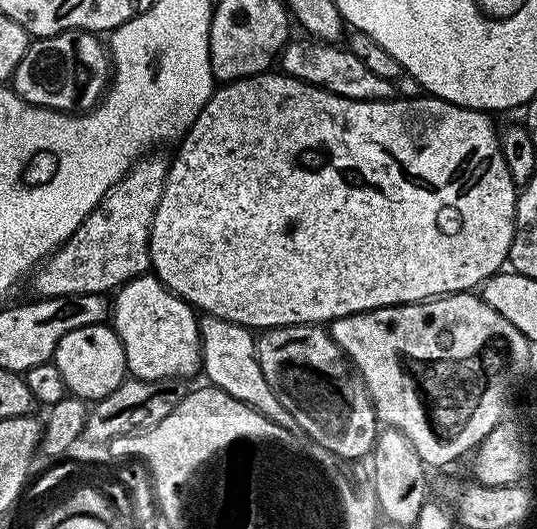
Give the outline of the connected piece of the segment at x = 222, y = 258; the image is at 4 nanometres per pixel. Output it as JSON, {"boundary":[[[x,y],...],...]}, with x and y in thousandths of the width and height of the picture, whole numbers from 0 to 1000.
{"boundary":[[[523,134],[479,138],[475,146],[449,146],[443,153],[408,159],[387,195],[372,210],[359,236],[346,246],[337,261],[339,276],[331,282],[324,304],[315,306],[305,346],[305,369],[298,369],[298,391],[291,391],[291,406],[279,431],[279,505],[285,522],[292,524],[318,554],[348,569],[363,586],[378,594],[428,605],[432,611],[456,614],[467,626],[512,622],[523,614],[588,614],[613,611],[628,599],[646,599],[657,592],[683,592],[687,584],[719,584],[724,577],[775,577],[780,569],[797,569],[812,561],[832,561],[838,554],[883,550],[899,531],[920,522],[944,499],[950,469],[957,457],[957,397],[965,384],[965,365],[953,331],[946,331],[946,308],[939,308],[939,293],[927,276],[929,246],[911,229],[907,216],[894,206],[866,206],[849,195],[834,195],[818,183],[778,180],[758,191],[728,187],[724,191],[665,191],[613,176],[607,168],[592,168],[572,153],[553,153]]]}

